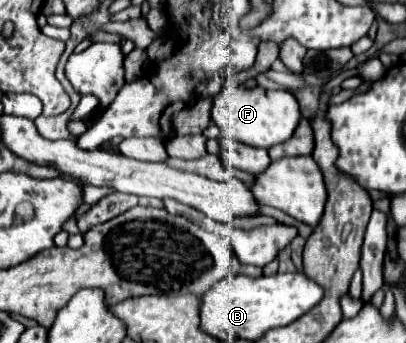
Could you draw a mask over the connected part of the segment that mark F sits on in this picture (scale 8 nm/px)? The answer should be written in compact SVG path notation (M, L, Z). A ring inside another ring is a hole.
M224 87L212 101L210 119L214 125L220 127L222 133L228 133L228 137L234 137L240 143L246 143L250 147L262 147L270 149L272 145L284 143L292 137L294 129L300 123L300 105L296 97L288 91L268 91L262 87Z

